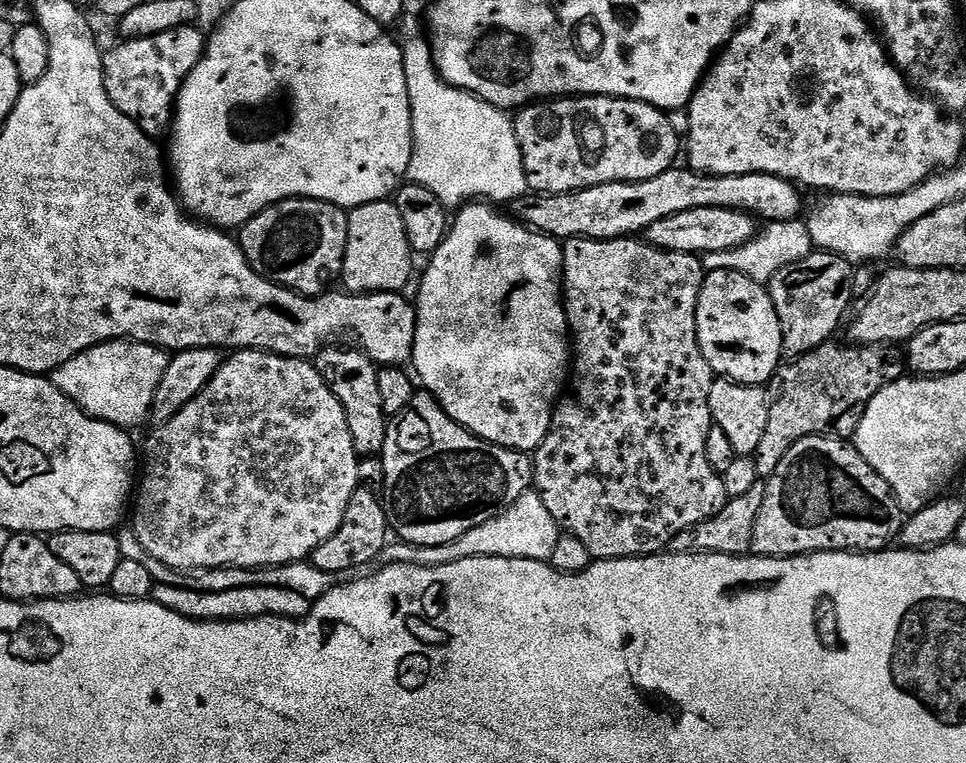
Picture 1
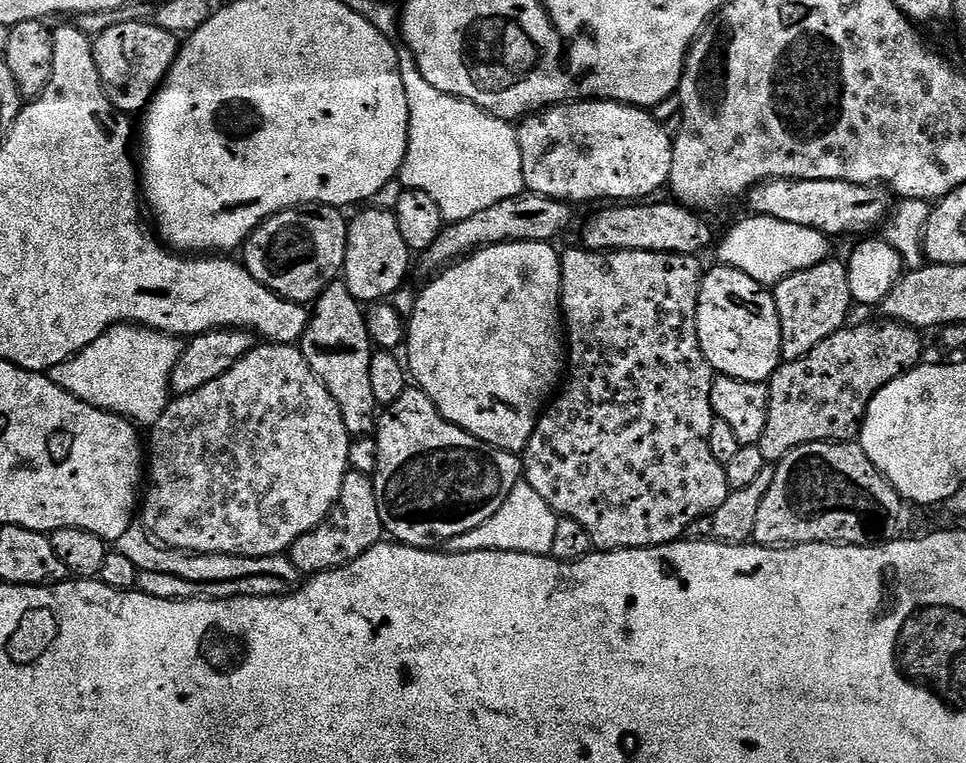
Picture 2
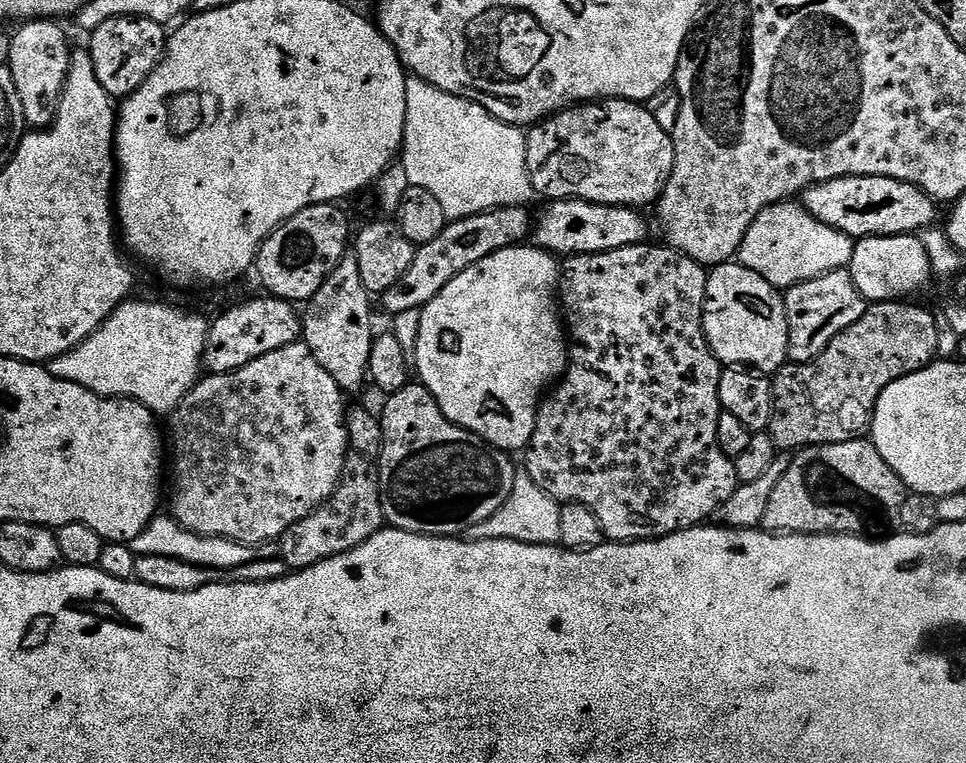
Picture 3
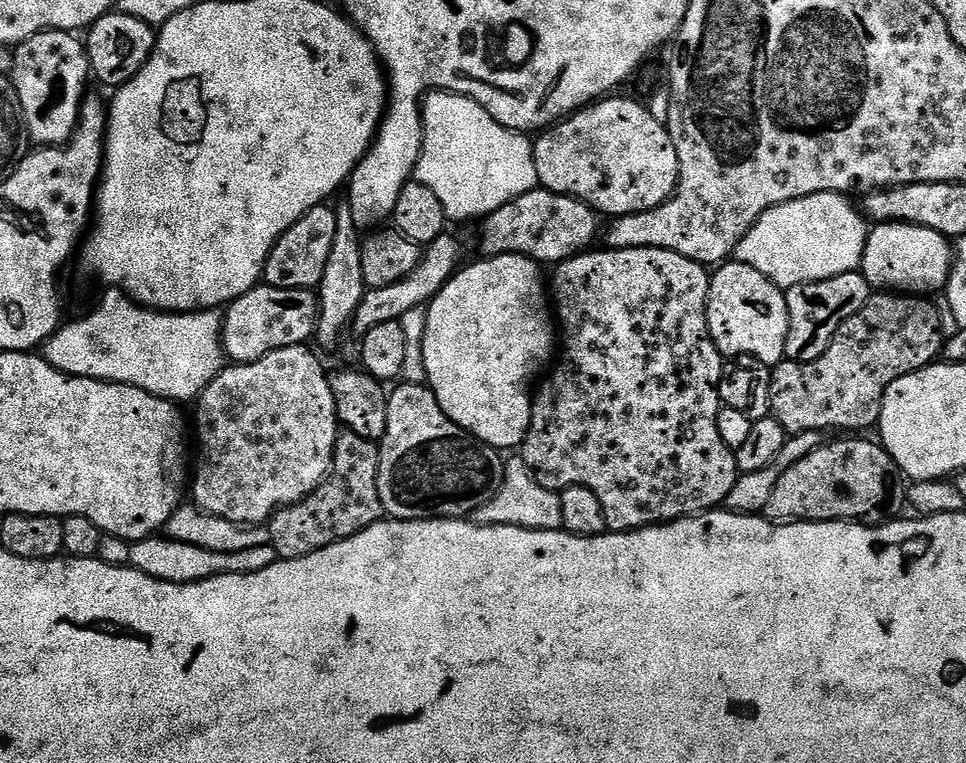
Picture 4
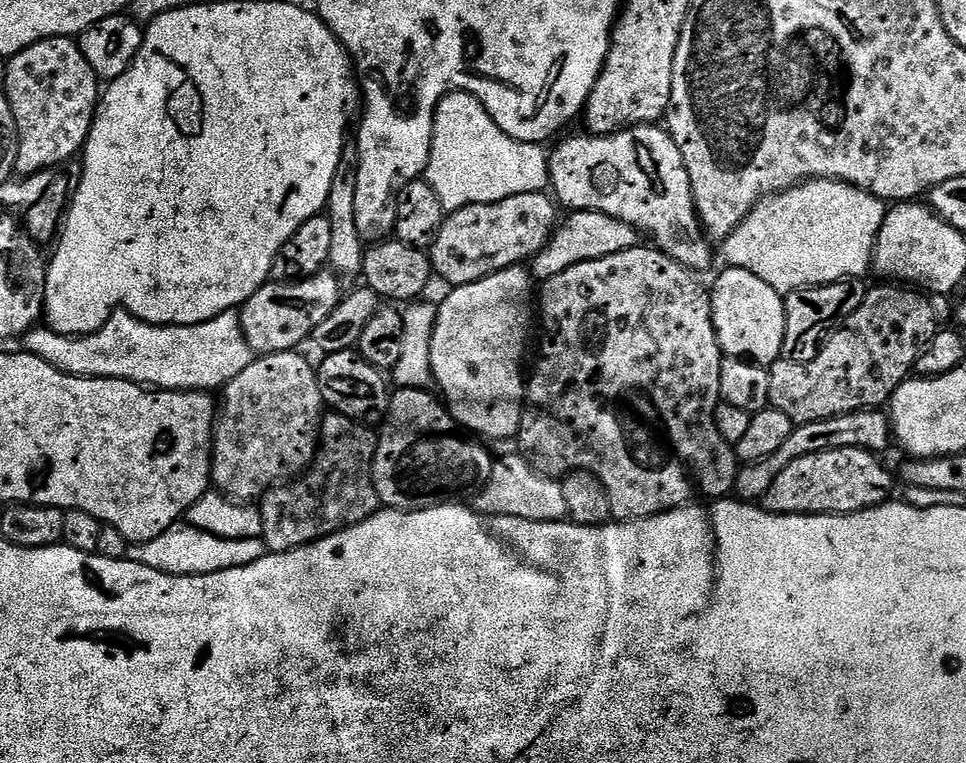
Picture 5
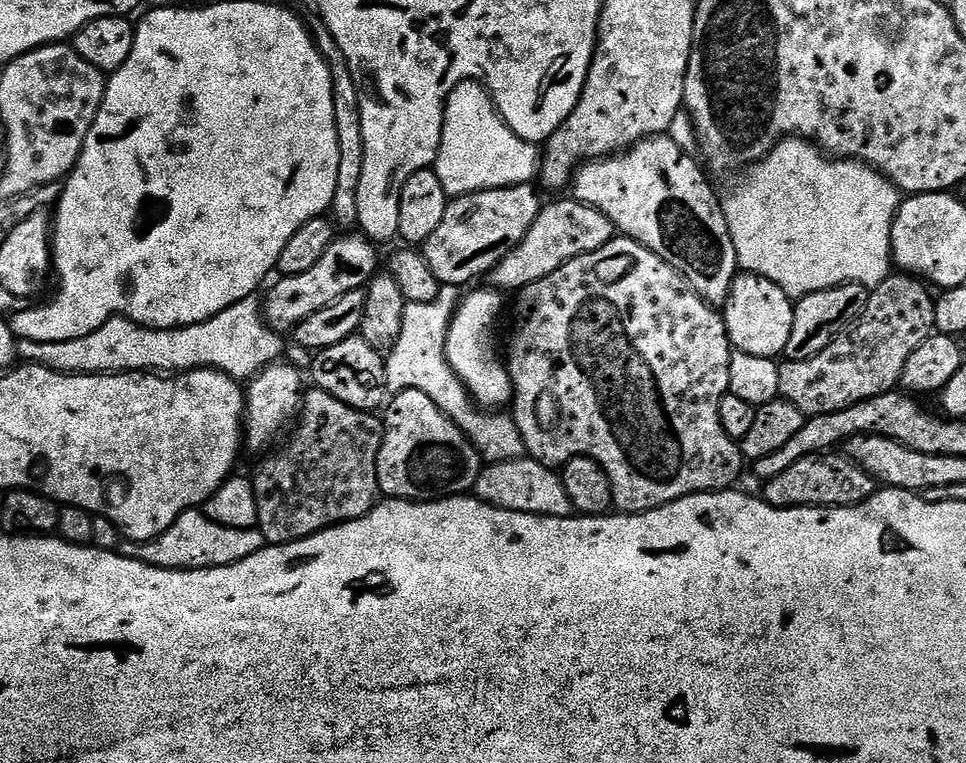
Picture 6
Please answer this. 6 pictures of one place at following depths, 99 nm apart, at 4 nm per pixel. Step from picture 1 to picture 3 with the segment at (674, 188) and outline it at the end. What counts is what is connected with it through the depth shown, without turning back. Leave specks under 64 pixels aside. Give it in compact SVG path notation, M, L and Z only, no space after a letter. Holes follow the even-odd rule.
M847 176L827 180L821 184L812 184L802 193L802 206L814 218L826 222L826 226L845 232L847 236L853 238L920 234L935 225L932 223L936 220L936 208L938 208L937 201L930 199L918 186L894 178L877 176ZM524 206L496 208L492 212L474 214L470 218L449 222L442 234L434 238L434 242L426 242L417 247L410 270L406 270L406 274L398 278L398 282L394 282L390 290L382 293L384 308L389 312L389 317L406 314L406 310L424 309L427 304L434 302L434 298L438 298L438 294L442 294L442 290L446 290L446 286L450 286L450 282L454 282L458 274L470 270L470 266L482 262L482 258L503 248L523 245L531 237L534 227L533 213L528 211Z

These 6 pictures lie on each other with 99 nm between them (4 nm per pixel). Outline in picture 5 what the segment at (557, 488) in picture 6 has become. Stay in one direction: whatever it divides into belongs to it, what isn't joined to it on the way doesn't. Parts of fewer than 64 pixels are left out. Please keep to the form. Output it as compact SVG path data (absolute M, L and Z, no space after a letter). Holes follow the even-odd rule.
M523 455L504 456L495 461L490 470L490 478L481 492L471 497L471 507L481 516L509 516L526 518L534 522L554 522L564 520L568 515L566 497L562 495L562 483L559 479L543 476L526 462Z

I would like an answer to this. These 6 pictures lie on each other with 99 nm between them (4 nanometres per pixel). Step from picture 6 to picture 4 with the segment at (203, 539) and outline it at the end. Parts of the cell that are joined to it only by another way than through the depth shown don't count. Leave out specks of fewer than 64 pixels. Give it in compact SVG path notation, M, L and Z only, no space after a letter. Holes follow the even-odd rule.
M163 534L135 541L130 550L131 567L150 578L175 584L197 584L206 578L214 578L222 574L250 574L258 570L266 570L266 566L273 564L276 559L278 557L271 544L254 546L254 550L240 550L238 554L218 554L214 550L202 550L200 546L190 546L188 542L174 542Z

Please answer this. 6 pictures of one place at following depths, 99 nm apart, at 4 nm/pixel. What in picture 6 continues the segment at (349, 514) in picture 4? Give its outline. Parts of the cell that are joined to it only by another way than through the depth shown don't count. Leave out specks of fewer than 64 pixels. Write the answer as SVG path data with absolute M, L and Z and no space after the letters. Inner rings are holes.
M312 386L303 393L298 419L295 421L291 432L287 437L287 440L289 439L288 445L285 448L277 447L275 450L269 451L263 457L265 460L257 466L256 473L251 473L250 476L254 486L254 498L258 502L258 527L268 544L289 544L295 540L312 536L315 532L320 532L324 528L332 528L336 524L345 524L348 520L362 518L376 507L378 497L381 495L380 483L378 482L378 454L384 437L384 421L376 412L363 412L354 406L348 406L346 402L338 402L338 398L334 398L334 394L326 394L326 390Z

